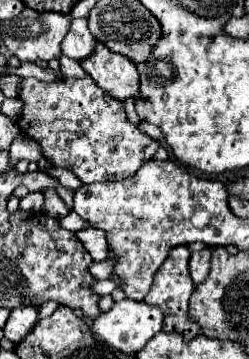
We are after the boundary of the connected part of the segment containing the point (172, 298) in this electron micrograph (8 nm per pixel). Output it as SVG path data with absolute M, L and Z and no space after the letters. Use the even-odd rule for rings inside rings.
M176 246L170 250L168 258L164 260L164 264L160 266L160 270L154 276L154 284L148 292L148 296L144 298L144 302L160 306L164 312L164 332L180 332L186 340L192 340L194 336L200 334L200 326L188 316L188 300L194 292L194 282L190 278L188 272L188 262L190 262L190 250L188 246Z

